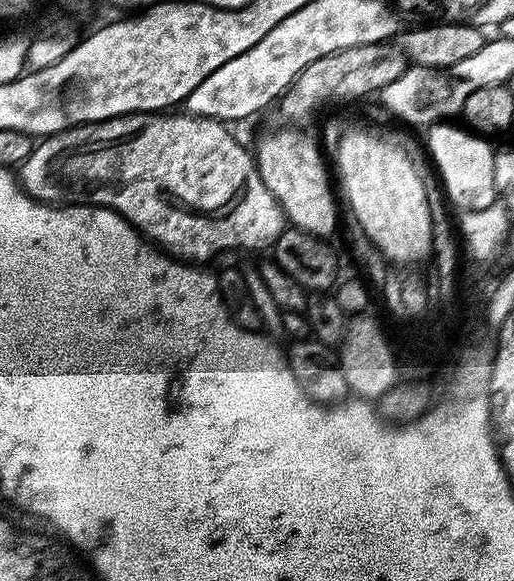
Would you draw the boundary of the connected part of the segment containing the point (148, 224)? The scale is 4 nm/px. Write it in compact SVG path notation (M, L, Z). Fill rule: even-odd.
M142 112L139 114L124 114L121 118L109 118L105 122L86 122L83 126L73 126L69 130L61 130L58 134L50 134L42 137L40 141L34 145L31 156L27 156L27 160L22 162L19 167L19 181L21 183L21 189L25 191L29 197L33 198L37 202L43 202L46 204L56 204L58 206L102 206L108 210L113 210L115 213L121 215L138 234L144 236L154 247L160 248L164 253L172 256L174 259L180 260L186 264L205 264L208 258L213 258L216 254L221 254L224 250L261 250L264 248L272 247L276 242L277 237L286 230L287 219L285 213L282 212L281 206L275 200L273 193L267 188L267 184L263 184L263 180L259 176L257 171L257 163L254 155L245 151L245 146L241 142L237 142L237 138L232 134L230 127L224 122L217 122L213 118L200 118L194 114L187 114L184 112Z

